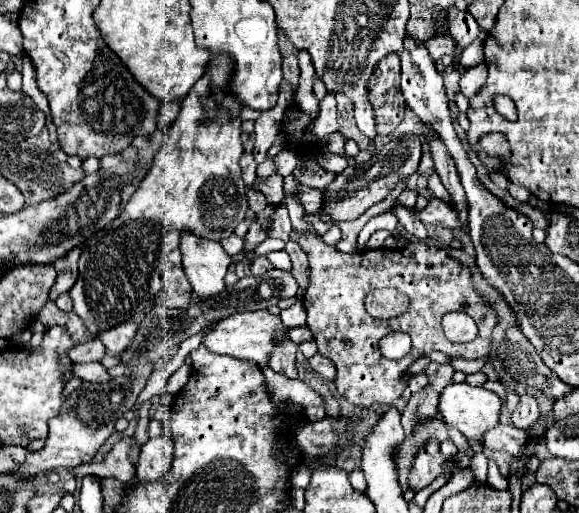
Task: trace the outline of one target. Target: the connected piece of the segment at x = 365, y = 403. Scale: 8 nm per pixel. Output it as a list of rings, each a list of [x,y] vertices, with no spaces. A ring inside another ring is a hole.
[[[294,176],[284,178],[284,204],[288,208],[292,228],[306,234],[300,236],[296,242],[308,256],[310,282],[302,300],[308,312],[308,328],[314,334],[318,352],[336,364],[336,388],[350,404],[356,404],[360,408],[370,408],[374,404],[392,406],[394,400],[398,400],[408,386],[404,376],[408,374],[410,364],[434,350],[440,350],[450,358],[466,360],[490,354],[492,332],[496,328],[498,316],[494,308],[490,308],[490,304],[484,302],[482,296],[476,292],[468,266],[452,258],[446,248],[438,248],[426,242],[412,242],[408,250],[366,248],[364,252],[344,254],[334,246],[328,246],[320,238],[320,234],[316,234],[314,228],[306,222],[306,210],[298,200],[298,186],[300,182]],[[374,288],[398,288],[400,292],[404,292],[410,298],[408,312],[392,320],[376,322],[362,308],[364,296]],[[448,312],[466,312],[468,316],[472,316],[478,324],[476,340],[468,344],[450,342],[442,330],[442,318]],[[392,330],[402,330],[412,338],[414,348],[400,360],[388,360],[378,352],[378,340]],[[344,340],[350,340],[352,346],[344,346]]]

